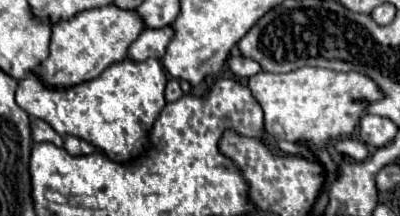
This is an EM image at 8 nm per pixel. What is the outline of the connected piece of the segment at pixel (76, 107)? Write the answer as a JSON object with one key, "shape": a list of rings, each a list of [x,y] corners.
{"shape":[[[125,59],[107,67],[97,79],[85,81],[69,89],[47,89],[41,79],[33,73],[19,81],[17,103],[29,115],[49,123],[61,137],[75,135],[95,149],[103,151],[109,159],[117,163],[127,163],[147,151],[147,131],[151,123],[159,117],[159,111],[165,107],[165,85],[167,75],[157,59],[147,59],[143,63],[133,63]]]}

